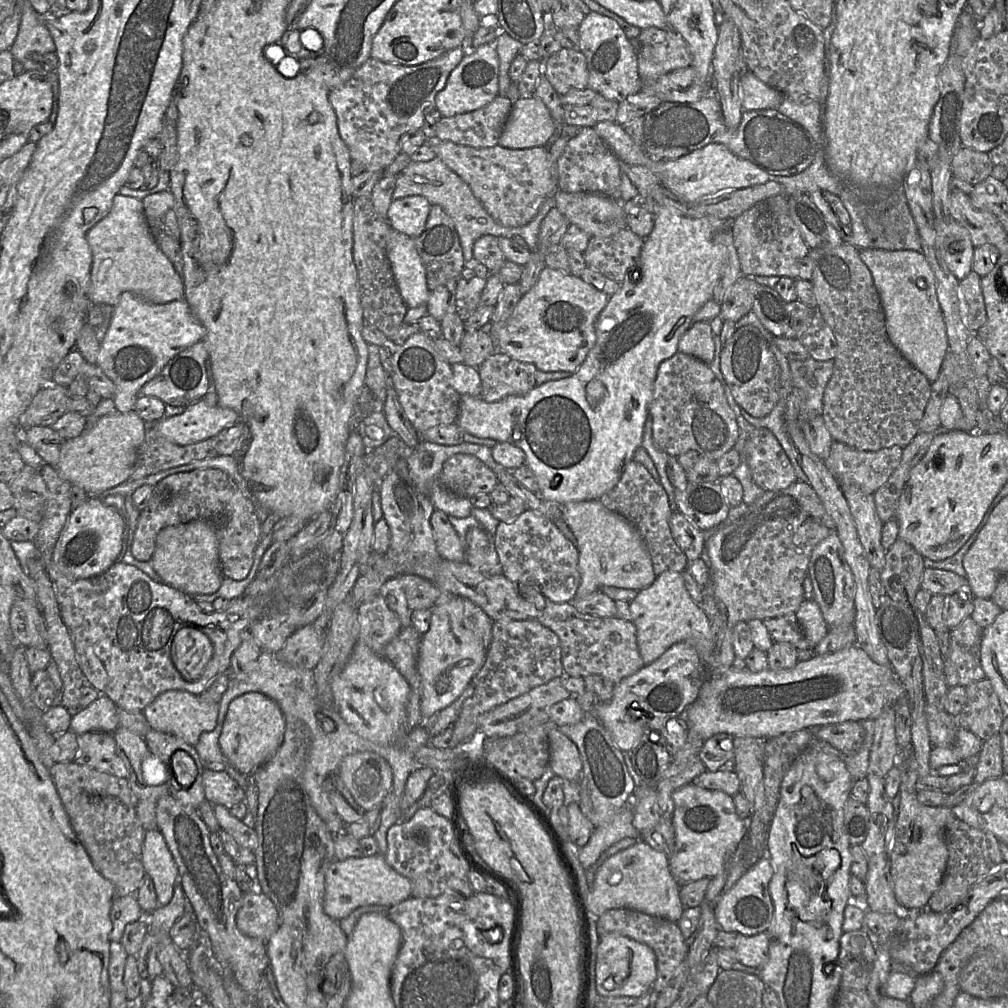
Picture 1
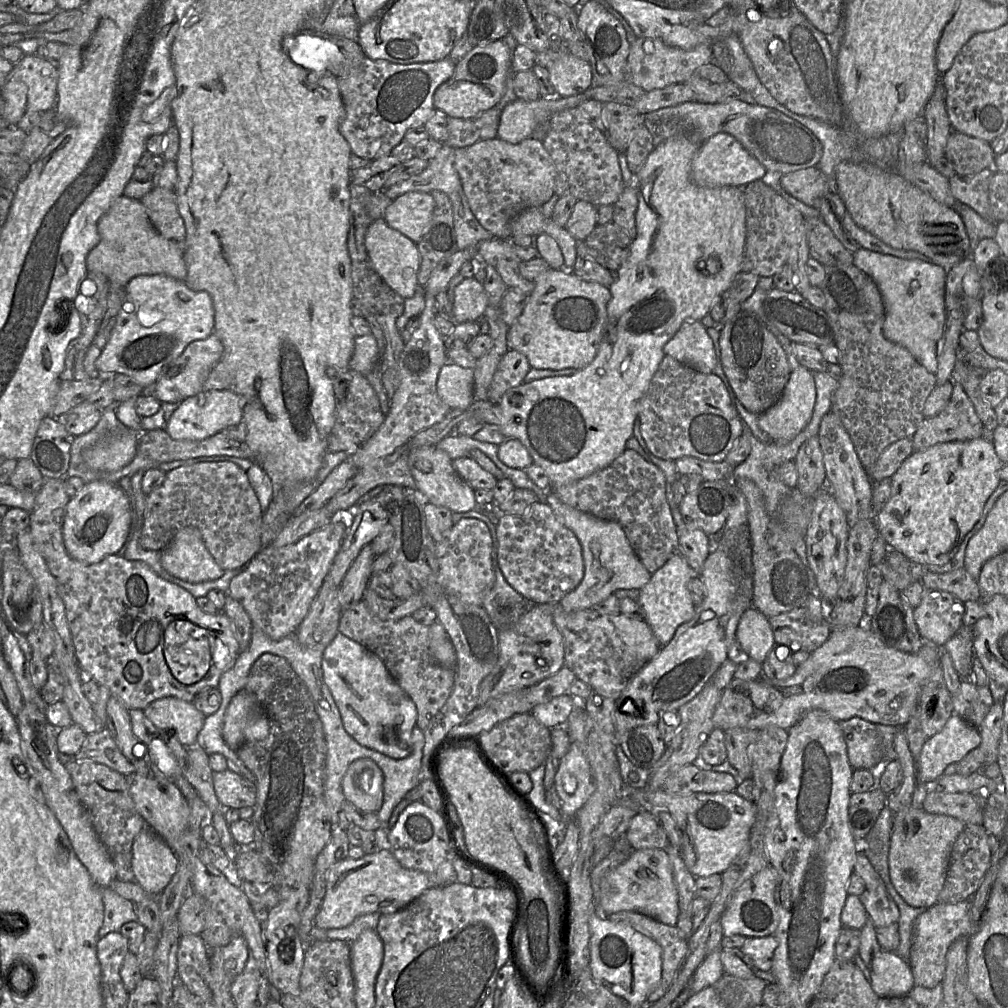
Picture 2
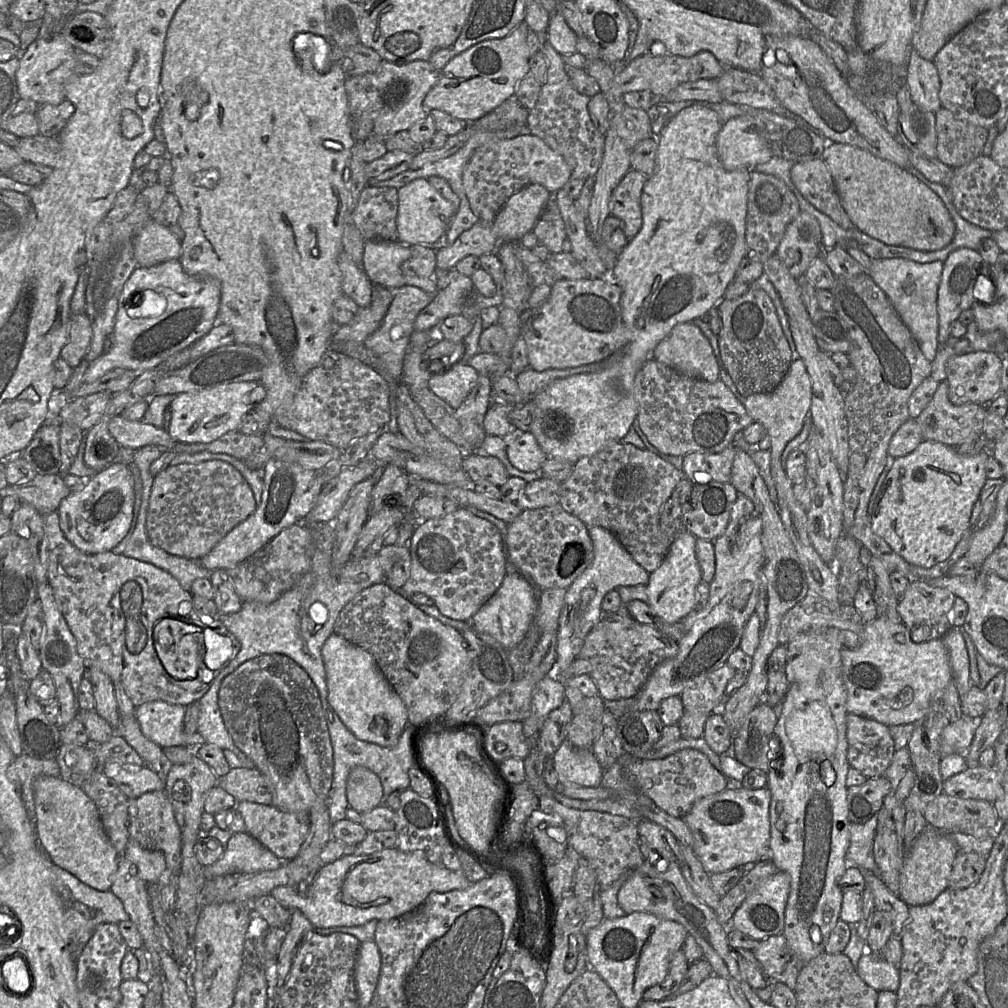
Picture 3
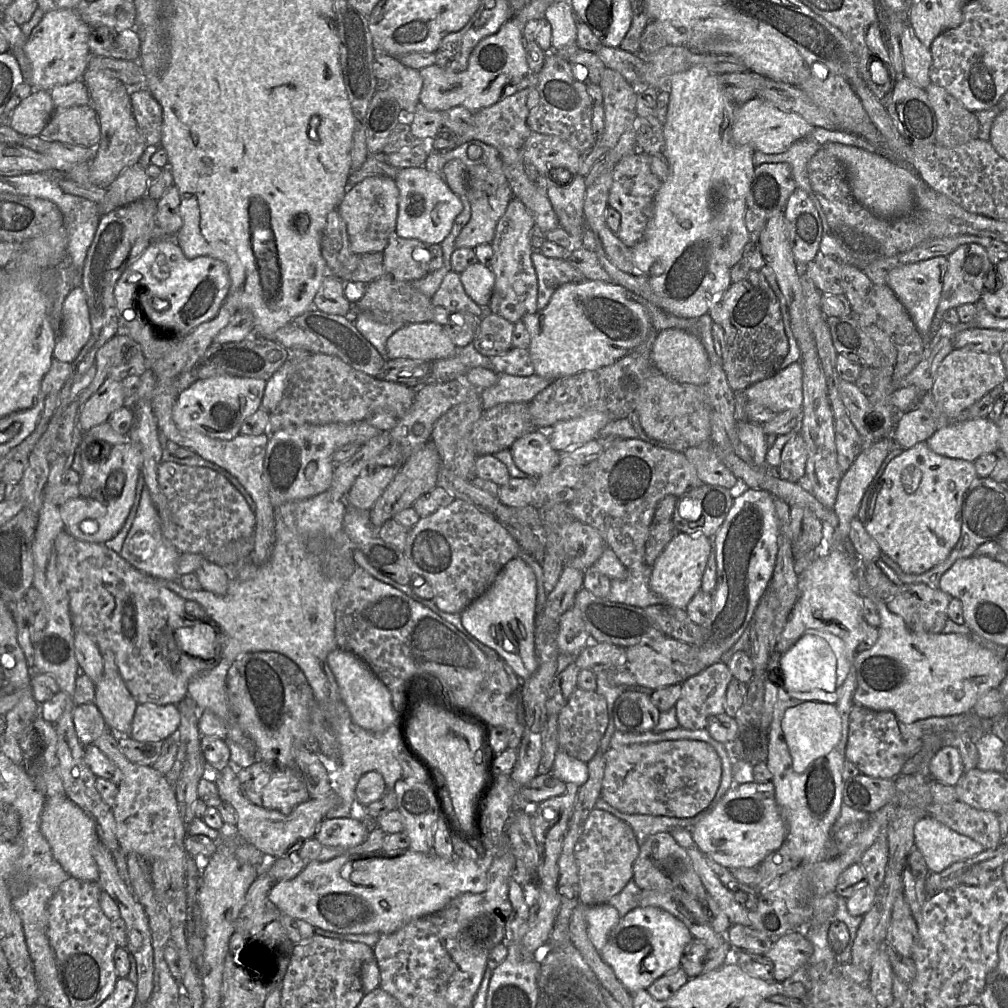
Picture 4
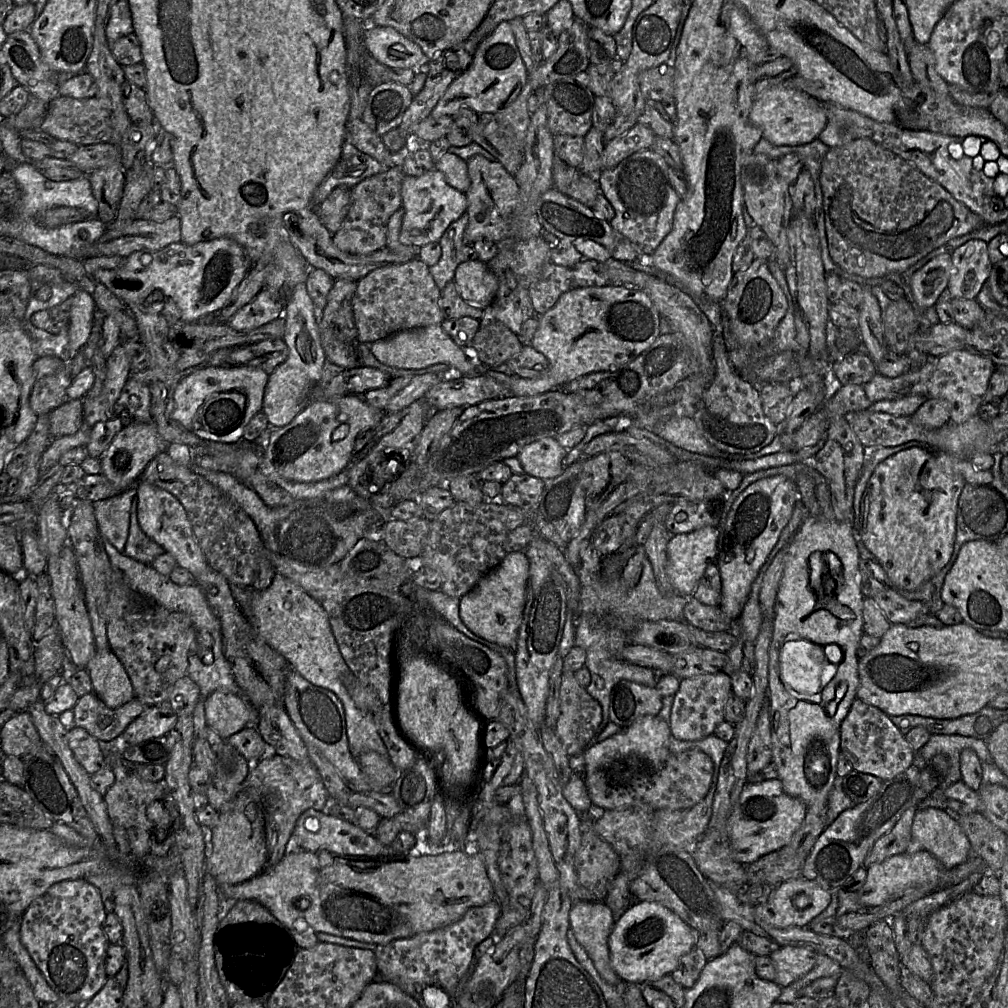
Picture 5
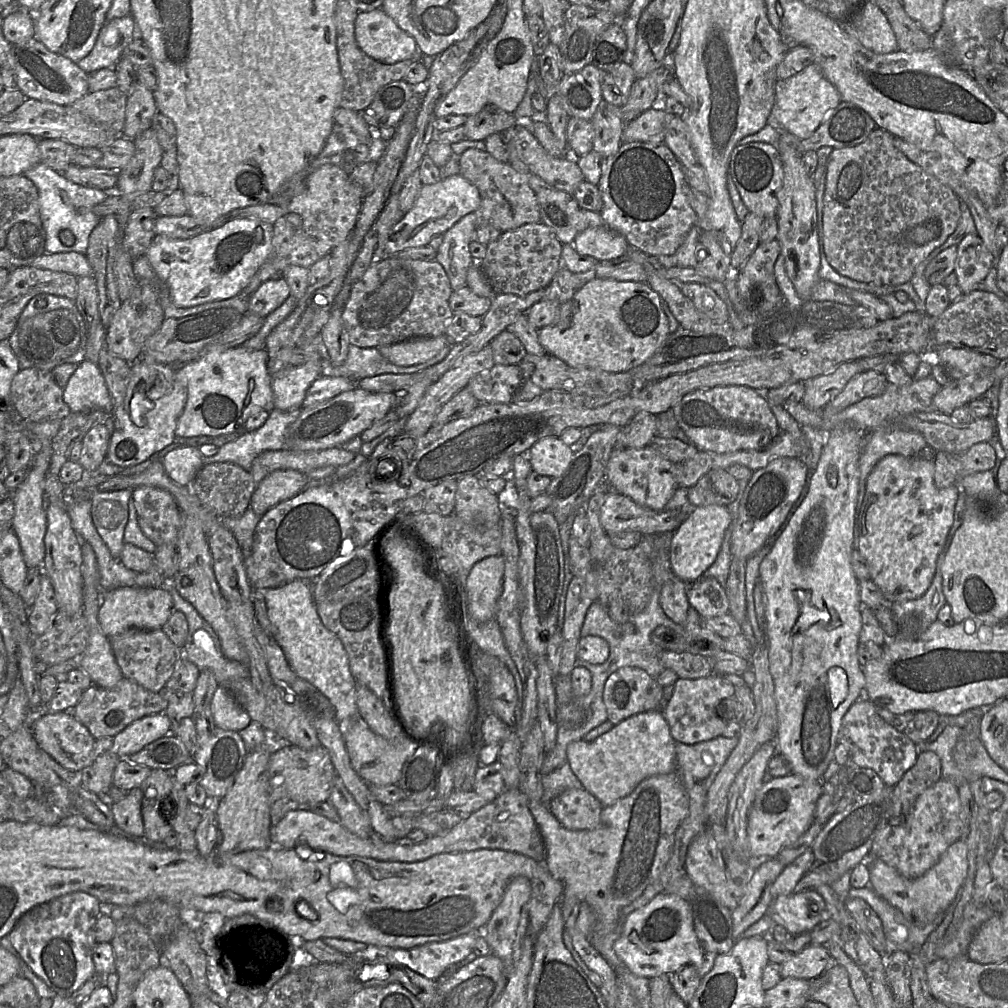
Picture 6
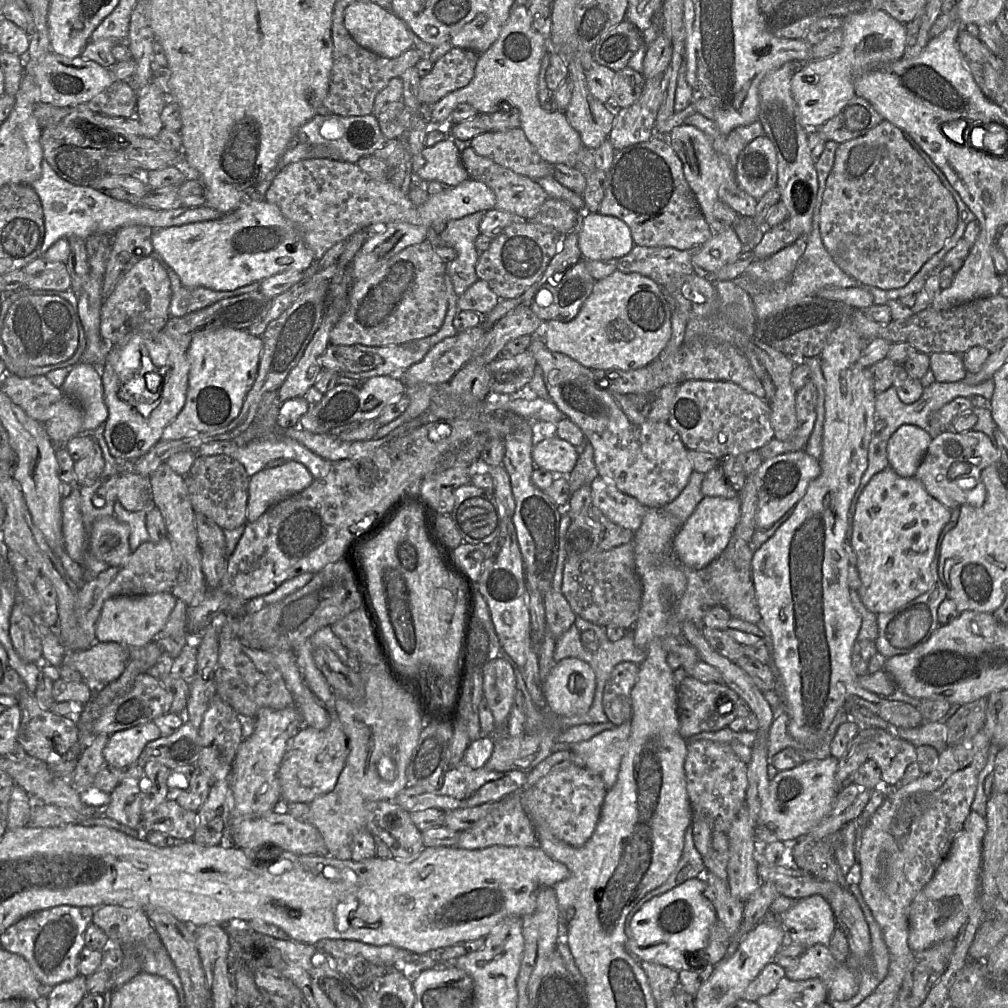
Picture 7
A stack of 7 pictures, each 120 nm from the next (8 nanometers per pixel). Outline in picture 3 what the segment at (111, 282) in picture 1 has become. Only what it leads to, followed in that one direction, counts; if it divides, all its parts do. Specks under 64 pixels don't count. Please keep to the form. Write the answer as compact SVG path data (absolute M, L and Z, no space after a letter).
M153 219L138 232L133 246L137 266L141 267L179 259L181 255L181 241Z

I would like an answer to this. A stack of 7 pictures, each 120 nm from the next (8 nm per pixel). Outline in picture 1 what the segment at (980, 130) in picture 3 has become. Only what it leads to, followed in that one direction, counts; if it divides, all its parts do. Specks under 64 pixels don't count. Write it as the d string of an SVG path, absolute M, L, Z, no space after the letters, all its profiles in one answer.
M961 147L951 162L953 176L966 181L972 186L991 175L993 166L988 153L967 147Z

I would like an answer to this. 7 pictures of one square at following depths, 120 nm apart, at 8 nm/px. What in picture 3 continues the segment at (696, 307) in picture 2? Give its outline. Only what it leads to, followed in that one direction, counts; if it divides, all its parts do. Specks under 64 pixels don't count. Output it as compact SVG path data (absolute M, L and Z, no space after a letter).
M696 102L677 113L657 136L654 173L647 179L641 195L642 227L620 252L614 270L608 277L622 289L621 314L631 334L629 342L600 361L605 364L603 369L554 380L533 397L521 391L510 373L492 377L492 397L495 400L515 406L534 402L534 419L529 432L534 435L547 458L576 464L581 458L621 441L638 413L634 395L636 374L652 359L657 344L676 325L709 314L712 307L719 306L724 300L726 288L747 251L747 195L751 170L741 168L728 171L723 167L716 147L723 123L710 106Z

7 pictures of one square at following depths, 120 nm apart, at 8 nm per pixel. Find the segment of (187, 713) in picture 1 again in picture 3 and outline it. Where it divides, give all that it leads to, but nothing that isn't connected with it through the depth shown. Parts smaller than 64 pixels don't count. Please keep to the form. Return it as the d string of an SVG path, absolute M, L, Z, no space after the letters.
M151 701L144 703L135 709L135 717L139 723L142 734L161 748L170 746L183 746L198 748L206 744L198 733L186 734L183 730L186 706L170 704L165 701Z

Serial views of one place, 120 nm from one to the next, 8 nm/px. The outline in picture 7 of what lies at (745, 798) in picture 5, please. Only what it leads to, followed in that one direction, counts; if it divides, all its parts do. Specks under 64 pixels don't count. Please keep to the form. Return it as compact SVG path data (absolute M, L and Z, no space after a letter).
M829 756L804 760L792 769L778 771L769 783L759 812L755 828L758 844L765 845L775 841L791 844L810 832L829 812L838 795L836 769L837 759Z

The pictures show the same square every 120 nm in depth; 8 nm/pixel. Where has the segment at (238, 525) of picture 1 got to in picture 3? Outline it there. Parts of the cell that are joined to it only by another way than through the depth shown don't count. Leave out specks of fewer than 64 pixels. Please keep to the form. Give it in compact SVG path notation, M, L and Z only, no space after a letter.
M220 460L169 465L154 478L146 518L151 543L173 555L198 560L256 509L253 491L242 474Z

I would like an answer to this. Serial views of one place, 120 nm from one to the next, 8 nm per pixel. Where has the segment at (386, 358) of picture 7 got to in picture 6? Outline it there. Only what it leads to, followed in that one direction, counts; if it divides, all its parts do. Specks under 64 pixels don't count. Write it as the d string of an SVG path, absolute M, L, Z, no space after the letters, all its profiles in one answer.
M452 344L441 350L430 360L413 366L396 366L386 360L377 348L361 348L349 345L347 357L340 366L334 366L329 357L322 360L322 376L344 377L354 381L364 377L382 374L410 374L420 372L442 362L450 351Z

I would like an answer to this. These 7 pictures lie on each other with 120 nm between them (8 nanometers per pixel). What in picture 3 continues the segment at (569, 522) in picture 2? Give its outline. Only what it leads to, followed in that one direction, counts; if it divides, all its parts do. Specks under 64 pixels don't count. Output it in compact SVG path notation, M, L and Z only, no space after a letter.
M590 526L588 532L593 543L594 557L566 589L559 617L556 660L556 674L559 677L567 677L568 669L578 658L587 635L603 616L601 603L604 596L619 586L647 585L649 581L649 573L632 558L612 532L600 526Z

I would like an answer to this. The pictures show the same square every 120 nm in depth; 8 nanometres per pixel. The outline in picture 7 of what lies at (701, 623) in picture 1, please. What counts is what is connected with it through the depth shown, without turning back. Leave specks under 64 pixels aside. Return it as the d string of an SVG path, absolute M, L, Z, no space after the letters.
M708 497L699 502L693 513L679 529L672 541L676 560L685 569L701 570L714 561L727 547L740 517L738 497Z

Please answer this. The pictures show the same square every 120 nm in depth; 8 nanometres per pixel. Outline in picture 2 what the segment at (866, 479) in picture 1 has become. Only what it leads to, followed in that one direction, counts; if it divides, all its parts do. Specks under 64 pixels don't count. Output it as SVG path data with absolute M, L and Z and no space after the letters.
M903 438L890 444L867 472L872 483L891 478L913 451L912 438Z

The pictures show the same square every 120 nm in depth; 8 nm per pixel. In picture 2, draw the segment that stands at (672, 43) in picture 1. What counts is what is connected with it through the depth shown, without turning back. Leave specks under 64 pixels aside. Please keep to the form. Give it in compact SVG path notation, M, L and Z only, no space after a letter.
M644 37L632 44L627 60L628 79L646 92L662 89L673 84L685 83L700 66L712 63L713 50L711 43L699 44L692 49L683 50L663 43L659 38L651 38L654 51L648 54L643 49Z

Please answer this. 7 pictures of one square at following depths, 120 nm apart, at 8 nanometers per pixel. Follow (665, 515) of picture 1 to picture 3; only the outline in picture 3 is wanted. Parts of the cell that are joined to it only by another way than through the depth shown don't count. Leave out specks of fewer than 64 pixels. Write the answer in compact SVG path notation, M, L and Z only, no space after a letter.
M618 441L591 456L581 458L574 465L570 476L561 483L559 504L588 527L600 526L612 532L632 558L651 573L663 562L672 544L672 540L660 528L660 511L682 478L682 470L648 449L642 450L633 444Z

